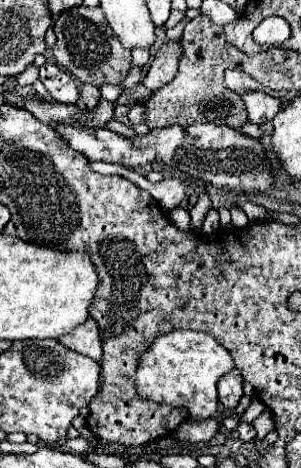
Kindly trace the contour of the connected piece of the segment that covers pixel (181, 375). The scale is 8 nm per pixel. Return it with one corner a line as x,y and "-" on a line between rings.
174,330
168,332
152,342
148,352
142,354
138,372
136,372
136,386
140,396
166,402
170,406
184,406
188,408
190,416
194,418
213,417
218,408
218,380
236,368
232,354
220,346
210,334
192,332
192,330

